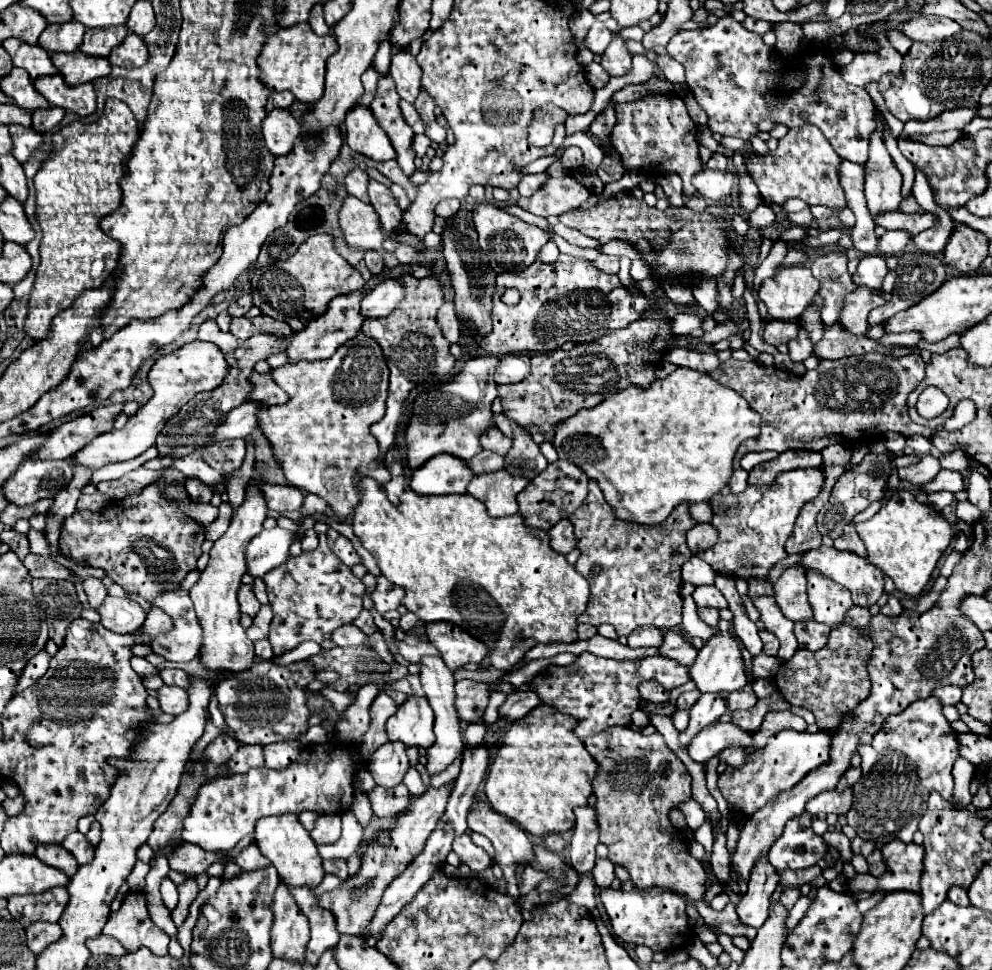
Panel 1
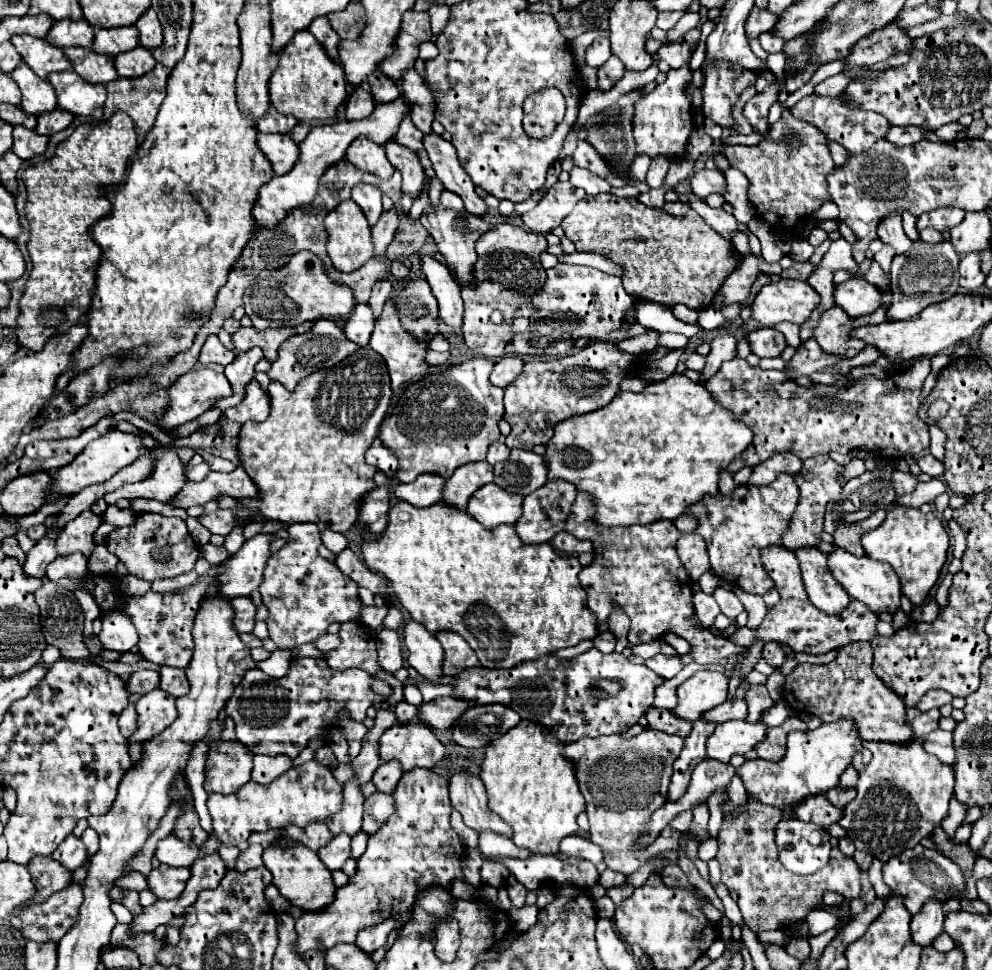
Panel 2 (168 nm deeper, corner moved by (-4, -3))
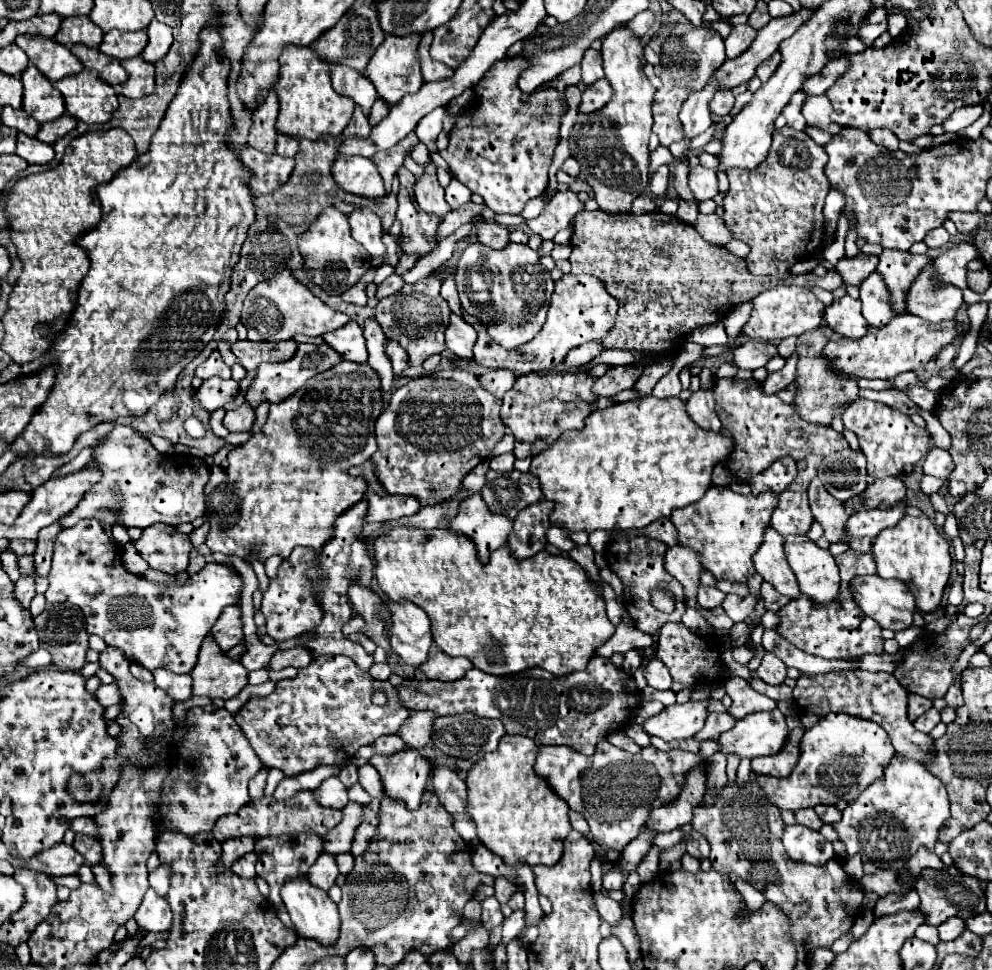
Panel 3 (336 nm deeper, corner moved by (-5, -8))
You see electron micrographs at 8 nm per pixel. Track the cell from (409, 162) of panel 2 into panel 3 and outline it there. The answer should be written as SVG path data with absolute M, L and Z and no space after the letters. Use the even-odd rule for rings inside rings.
M407 168L397 170L397 178L401 182L399 188L399 208L397 208L397 220L401 222L401 252L407 256L415 256L417 260L431 254L435 248L435 238L439 232L439 224L443 218L425 214L415 198L411 198L411 190L415 184L415 176Z

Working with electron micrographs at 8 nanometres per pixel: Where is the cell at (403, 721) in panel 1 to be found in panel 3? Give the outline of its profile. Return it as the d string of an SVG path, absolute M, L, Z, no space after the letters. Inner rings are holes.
M403 750L393 756L373 756L369 764L379 772L383 792L391 800L401 800L407 810L417 810L425 784L431 774L431 764L417 750Z

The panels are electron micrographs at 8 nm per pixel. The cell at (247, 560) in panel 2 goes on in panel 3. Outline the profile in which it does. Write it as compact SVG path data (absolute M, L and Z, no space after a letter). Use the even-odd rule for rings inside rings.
M81 520L79 524L65 528L55 538L53 568L49 572L49 588L45 590L47 604L71 602L85 614L87 634L95 634L105 640L107 646L121 648L131 662L145 666L147 670L165 668L175 674L189 674L197 662L197 654L203 638L217 622L225 606L237 604L241 598L241 578L223 564L207 564L201 572L189 576L185 584L155 584L145 576L137 576L125 570L117 544L105 534L103 526L93 520Z

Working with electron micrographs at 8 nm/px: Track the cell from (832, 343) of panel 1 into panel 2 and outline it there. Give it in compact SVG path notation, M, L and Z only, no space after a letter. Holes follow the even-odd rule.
M808 339L806 343L802 343L796 351L796 355L786 363L786 377L794 379L800 375L810 375L814 371L822 371L830 365L836 365L844 361L842 355L832 355L832 353L822 353L822 347L818 345L818 341Z

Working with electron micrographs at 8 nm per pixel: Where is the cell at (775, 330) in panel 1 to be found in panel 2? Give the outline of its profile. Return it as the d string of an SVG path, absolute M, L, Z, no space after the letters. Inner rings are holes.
M772 327L756 329L748 333L748 339L752 345L752 353L756 353L758 357L778 357L786 349L786 337Z

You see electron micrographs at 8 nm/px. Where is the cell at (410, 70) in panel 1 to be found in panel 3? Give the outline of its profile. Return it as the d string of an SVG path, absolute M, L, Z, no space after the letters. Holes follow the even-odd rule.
M439 108L431 114L427 114L427 118L423 118L423 122L419 122L419 126L415 128L417 138L429 148L429 152L437 152L437 136L443 128L443 118L445 118L445 108Z

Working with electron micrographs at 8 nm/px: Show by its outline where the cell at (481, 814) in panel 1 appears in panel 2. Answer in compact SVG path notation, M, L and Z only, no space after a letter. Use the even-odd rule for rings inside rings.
M458 773L450 779L450 799L452 805L460 811L464 817L464 823L476 831L490 829L494 833L500 833L504 837L512 837L510 825L502 821L496 813L490 811L486 803L486 789L476 775Z

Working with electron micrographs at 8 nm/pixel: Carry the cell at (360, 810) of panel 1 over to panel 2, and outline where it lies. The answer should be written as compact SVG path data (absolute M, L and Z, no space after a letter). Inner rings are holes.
M360 831L358 835L354 835L354 839L352 839L352 857L354 857L354 859L358 859L358 857L364 853L366 841L368 841L368 833Z

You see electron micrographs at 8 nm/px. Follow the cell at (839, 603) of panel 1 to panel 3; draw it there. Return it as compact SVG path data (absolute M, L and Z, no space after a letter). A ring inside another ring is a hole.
M787 536L785 556L801 592L815 602L831 602L839 594L839 570L829 550L819 548L807 536Z

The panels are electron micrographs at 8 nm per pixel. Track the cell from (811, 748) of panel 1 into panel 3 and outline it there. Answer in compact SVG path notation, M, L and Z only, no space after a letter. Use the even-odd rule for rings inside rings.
M831 712L823 716L813 728L805 730L801 740L801 756L791 776L787 778L759 778L759 786L775 806L781 810L815 808L817 804L835 804L845 788L865 790L875 780L883 778L883 770L895 758L895 748L887 732L871 720Z

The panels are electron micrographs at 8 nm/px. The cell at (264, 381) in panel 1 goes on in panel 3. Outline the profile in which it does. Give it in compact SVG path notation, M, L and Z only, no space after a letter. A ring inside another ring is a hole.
M247 404L227 410L225 418L223 418L223 426L229 432L249 432L253 426L253 418L255 418L255 410L251 410Z

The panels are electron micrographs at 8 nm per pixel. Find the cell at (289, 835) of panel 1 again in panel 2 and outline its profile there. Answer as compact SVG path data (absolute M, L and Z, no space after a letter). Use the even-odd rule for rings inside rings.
M288 841L288 845L270 845L264 849L264 865L266 869L272 873L272 883L278 887L278 891L288 897L288 901L292 901L292 905L298 905L306 911L314 911L314 909L322 909L326 907L326 903L330 903L334 899L334 881L330 877L330 871L326 869L326 865L320 861L316 851L310 851L306 845L296 843L296 841Z

